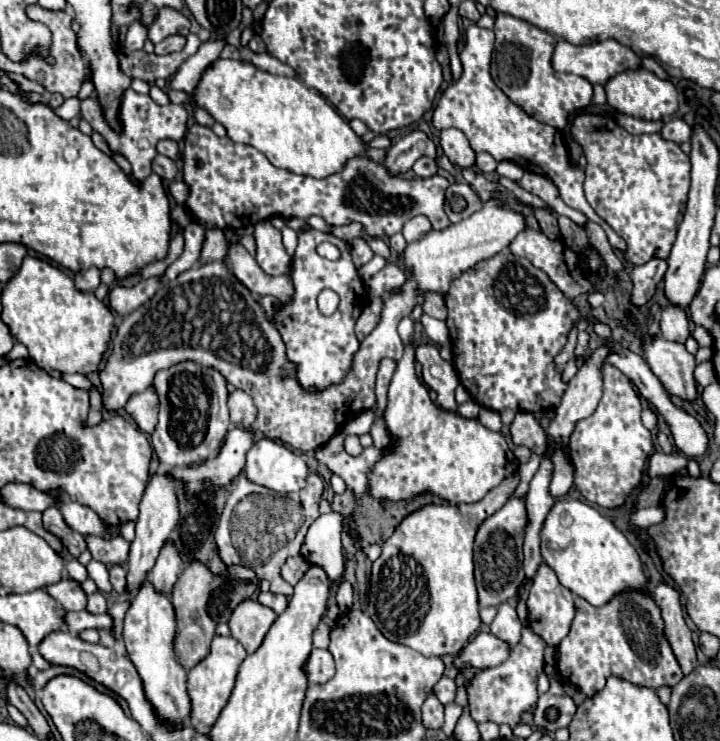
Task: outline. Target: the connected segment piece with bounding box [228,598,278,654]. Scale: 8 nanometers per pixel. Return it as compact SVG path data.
M248 598L236 606L228 626L232 630L232 636L244 646L244 650L248 654L254 654L276 618L278 616L268 606L260 606L260 602Z

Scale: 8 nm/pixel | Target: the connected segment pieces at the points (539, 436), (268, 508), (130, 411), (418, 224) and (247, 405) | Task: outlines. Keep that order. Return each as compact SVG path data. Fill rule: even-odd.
M518 412L512 426L510 426L510 434L512 434L512 442L516 446L526 446L534 452L538 452L538 456L544 454L548 438L546 432L538 426L538 422L534 420L534 416L530 412Z
M310 472L306 488L288 496L286 500L282 494L274 490L248 482L248 478L244 478L242 474L230 490L228 502L224 506L224 512L220 516L220 524L216 530L216 548L222 562L252 568L258 580L270 582L270 590L274 594L284 594L290 598L294 588L288 582L284 582L280 568L286 562L286 558L300 556L304 536L308 528L312 526L312 522L320 516L318 502L322 498L322 490L324 490L322 478Z
M148 388L142 394L132 396L124 410L144 434L148 434L148 436L152 434L152 430L158 422L158 396L154 394L152 388Z
M414 216L414 218L410 218L410 220L404 224L402 234L404 234L406 242L414 242L414 240L424 238L430 230L432 230L432 224L428 222L426 216Z
M234 390L228 396L228 408L230 408L230 420L236 426L252 426L256 418L256 406L252 398L244 390Z

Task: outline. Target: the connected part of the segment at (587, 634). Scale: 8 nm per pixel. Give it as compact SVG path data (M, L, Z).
M626 590L616 594L608 604L604 606L590 606L584 598L574 596L576 616L570 628L570 634L558 644L558 674L564 682L570 682L578 686L586 696L592 696L600 692L610 676L622 678L626 682L632 682L636 686L658 690L660 686L676 686L682 680L680 664L666 640L664 634L664 620L660 614L660 606L652 598L650 590Z

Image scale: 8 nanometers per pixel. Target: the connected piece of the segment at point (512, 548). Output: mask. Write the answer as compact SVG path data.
M510 498L498 512L488 516L478 532L474 542L474 576L480 606L500 606L514 598L518 586L524 580L522 572L522 540L526 526L526 508L522 498Z

